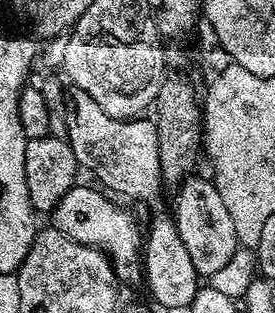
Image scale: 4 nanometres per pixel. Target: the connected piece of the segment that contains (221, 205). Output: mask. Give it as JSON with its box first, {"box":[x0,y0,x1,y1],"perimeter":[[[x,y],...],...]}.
{"box":[173,175,239,277],"perimeter":[[[192,175],[178,188],[173,214],[179,235],[189,254],[198,276],[204,277],[221,272],[239,249],[236,228],[229,216],[229,209],[212,180]]]}

